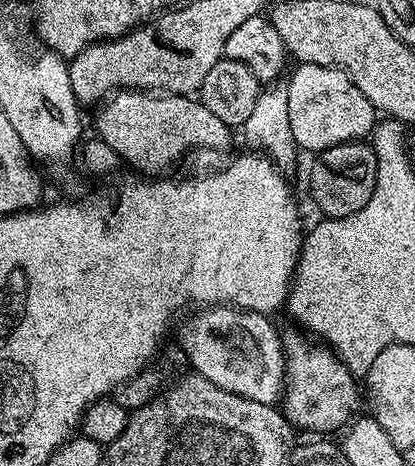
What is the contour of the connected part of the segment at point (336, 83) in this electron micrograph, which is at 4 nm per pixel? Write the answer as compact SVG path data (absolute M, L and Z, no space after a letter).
M299 63L292 73L291 80L285 83L287 96L289 97L289 125L293 128L296 148L303 147L310 153L318 153L329 149L333 145L342 143L354 143L363 141L374 132L377 122L377 112L369 98L357 89L357 85L348 77L347 73L337 68L329 68L325 65Z

